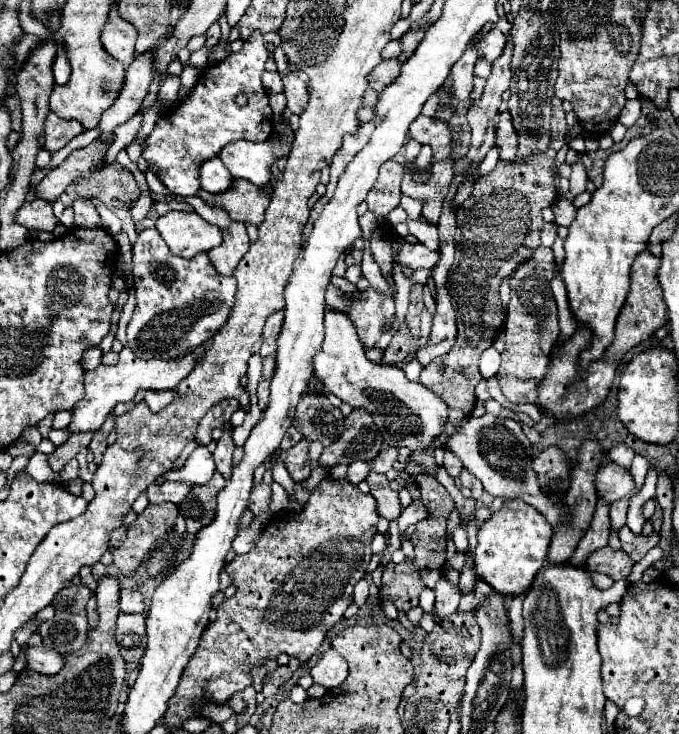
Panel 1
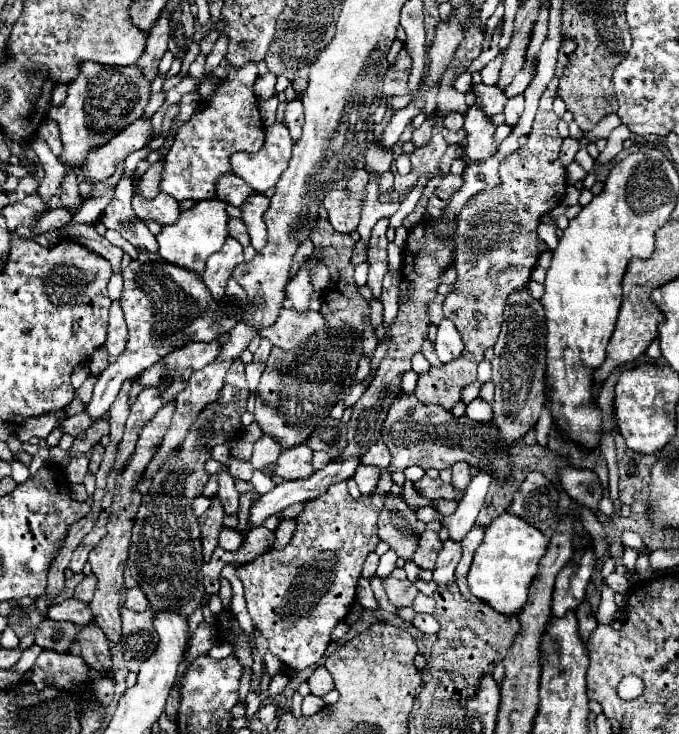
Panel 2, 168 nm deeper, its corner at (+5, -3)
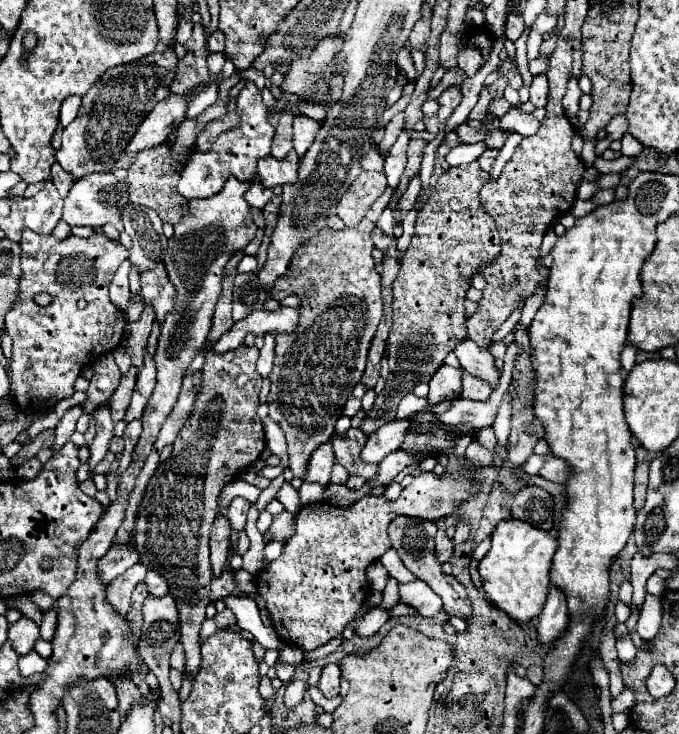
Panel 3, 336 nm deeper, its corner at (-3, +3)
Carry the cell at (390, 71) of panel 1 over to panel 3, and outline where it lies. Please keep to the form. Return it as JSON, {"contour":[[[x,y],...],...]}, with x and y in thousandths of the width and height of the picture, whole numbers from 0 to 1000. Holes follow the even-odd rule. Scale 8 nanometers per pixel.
{"contour":[[[622,5],[622,22],[619,27],[610,33],[607,44],[604,44],[604,63],[624,71],[630,68],[630,52],[633,52],[633,8],[630,5]]]}

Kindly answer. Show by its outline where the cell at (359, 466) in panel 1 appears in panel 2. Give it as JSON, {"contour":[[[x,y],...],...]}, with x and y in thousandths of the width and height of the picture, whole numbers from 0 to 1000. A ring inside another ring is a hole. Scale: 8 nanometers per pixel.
{"contour":[[[530,635],[530,638],[527,638],[527,643],[521,646],[521,654],[524,654],[533,676],[551,673],[554,659],[557,659],[563,643],[566,643],[566,640],[557,638],[557,635]]]}

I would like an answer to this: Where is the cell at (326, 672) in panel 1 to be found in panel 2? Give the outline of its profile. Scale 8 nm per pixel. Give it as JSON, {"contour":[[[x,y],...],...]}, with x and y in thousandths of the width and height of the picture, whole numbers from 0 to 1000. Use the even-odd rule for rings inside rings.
{"contour":[[[468,907],[459,916],[459,921],[454,924],[454,932],[457,932],[457,940],[462,948],[480,948],[486,940],[492,940],[492,926],[477,907]]]}

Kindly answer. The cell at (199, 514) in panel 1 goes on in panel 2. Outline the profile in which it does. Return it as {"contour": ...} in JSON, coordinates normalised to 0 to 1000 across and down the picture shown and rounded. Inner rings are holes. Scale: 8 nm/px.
{"contour":[[[312,678],[312,689],[309,695],[295,703],[295,722],[297,722],[297,749],[300,749],[300,763],[306,766],[312,752],[321,744],[321,728],[327,722],[327,708],[330,708],[330,692],[324,687],[321,678]]]}

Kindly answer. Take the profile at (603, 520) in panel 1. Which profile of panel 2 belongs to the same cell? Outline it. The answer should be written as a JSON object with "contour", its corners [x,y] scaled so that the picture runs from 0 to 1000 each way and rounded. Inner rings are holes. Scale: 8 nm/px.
{"contour":[[[872,747],[863,749],[863,755],[854,760],[851,774],[839,774],[839,768],[819,785],[816,798],[816,815],[813,815],[813,834],[816,839],[831,839],[834,834],[848,834],[848,828],[857,823],[866,790],[872,785],[875,774],[875,752]]]}

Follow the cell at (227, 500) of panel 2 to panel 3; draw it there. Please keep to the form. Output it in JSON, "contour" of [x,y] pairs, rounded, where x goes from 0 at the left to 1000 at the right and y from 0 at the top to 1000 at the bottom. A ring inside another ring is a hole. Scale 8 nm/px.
{"contour":[[[345,678],[342,687],[336,689],[336,708],[339,708],[339,717],[342,717],[348,725],[362,717],[365,692],[368,692],[368,684],[365,684],[362,678]]]}

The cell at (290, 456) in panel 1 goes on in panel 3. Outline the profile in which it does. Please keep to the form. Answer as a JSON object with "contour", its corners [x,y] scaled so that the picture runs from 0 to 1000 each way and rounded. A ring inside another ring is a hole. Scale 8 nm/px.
{"contour":[[[480,602],[474,608],[468,608],[457,627],[454,627],[454,638],[451,638],[451,646],[448,651],[454,657],[474,657],[474,659],[483,659],[486,657],[486,643],[489,643],[489,632],[492,632],[492,616],[489,616],[489,608]]]}

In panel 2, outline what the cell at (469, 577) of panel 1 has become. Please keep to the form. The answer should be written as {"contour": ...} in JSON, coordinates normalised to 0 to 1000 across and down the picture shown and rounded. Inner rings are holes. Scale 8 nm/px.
{"contour":[[[695,719],[686,733],[680,736],[680,760],[672,771],[672,787],[680,787],[689,782],[689,774],[695,768],[695,760],[698,760],[698,752],[701,747],[710,741],[710,733],[713,733],[713,719]]]}

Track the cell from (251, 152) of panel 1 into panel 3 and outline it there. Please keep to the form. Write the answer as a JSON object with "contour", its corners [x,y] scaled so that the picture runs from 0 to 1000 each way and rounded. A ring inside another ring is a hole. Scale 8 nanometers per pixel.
{"contour":[[[427,204],[424,213],[415,218],[404,213],[392,213],[380,218],[380,243],[392,256],[436,248],[439,245],[436,232],[439,232],[439,210],[433,204]]]}

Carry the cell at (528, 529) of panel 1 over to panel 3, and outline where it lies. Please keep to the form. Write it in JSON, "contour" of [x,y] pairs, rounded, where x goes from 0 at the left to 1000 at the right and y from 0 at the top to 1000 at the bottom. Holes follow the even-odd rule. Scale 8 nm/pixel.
{"contour":[[[763,706],[739,708],[725,725],[725,744],[719,755],[704,768],[710,801],[719,817],[766,850],[795,839],[810,798],[807,779],[819,747],[819,733],[810,730],[804,722],[786,719],[784,714]]]}

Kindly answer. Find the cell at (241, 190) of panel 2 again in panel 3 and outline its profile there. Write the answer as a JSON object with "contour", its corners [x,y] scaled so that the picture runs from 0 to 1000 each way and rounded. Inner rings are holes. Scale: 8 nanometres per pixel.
{"contour":[[[371,245],[368,256],[365,256],[362,264],[359,264],[362,275],[365,275],[368,281],[374,281],[374,283],[383,283],[383,286],[386,286],[386,281],[392,281],[392,275],[401,272],[401,267],[404,267],[404,262],[401,262],[398,256],[386,253],[383,245]]]}

